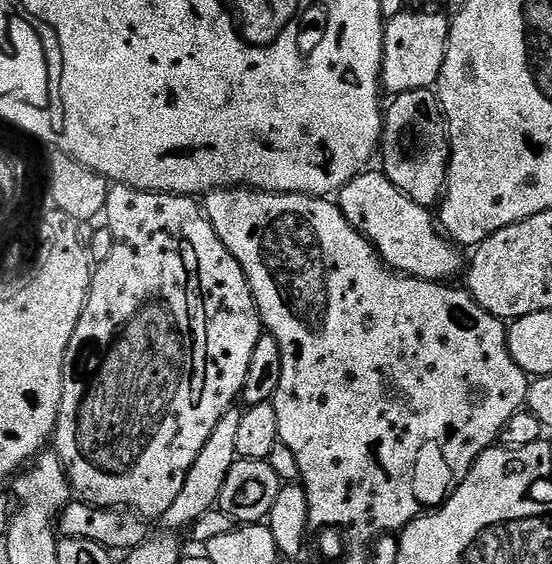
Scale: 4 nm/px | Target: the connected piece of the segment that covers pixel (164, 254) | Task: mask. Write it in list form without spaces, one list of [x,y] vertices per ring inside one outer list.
[[[116,184],[109,189],[108,199],[104,205],[104,214],[106,215],[106,219],[108,218],[106,229],[114,236],[114,248],[110,248],[109,258],[102,260],[92,271],[92,283],[88,289],[88,299],[84,305],[84,311],[74,328],[74,336],[66,348],[66,356],[64,357],[64,391],[62,392],[60,415],[56,421],[54,453],[64,463],[64,471],[68,473],[68,485],[72,487],[77,495],[86,496],[89,503],[103,504],[105,507],[131,508],[133,511],[143,515],[145,519],[151,520],[150,518],[156,518],[156,520],[160,520],[163,519],[164,513],[170,508],[170,504],[174,504],[174,499],[178,497],[178,492],[182,492],[182,484],[186,484],[186,476],[190,472],[190,468],[194,468],[194,460],[198,460],[198,452],[202,452],[206,440],[210,440],[210,432],[214,432],[214,428],[218,428],[218,420],[222,420],[224,413],[233,409],[235,402],[232,401],[235,398],[237,401],[243,395],[244,385],[246,384],[246,372],[250,368],[250,356],[254,356],[254,344],[258,344],[258,340],[260,339],[262,323],[260,313],[256,307],[256,301],[250,292],[250,284],[246,280],[246,276],[242,272],[238,260],[234,260],[232,253],[222,244],[222,240],[208,222],[208,216],[204,213],[201,203],[195,197],[185,196],[183,194],[154,194],[150,190],[136,190],[133,186]]]

